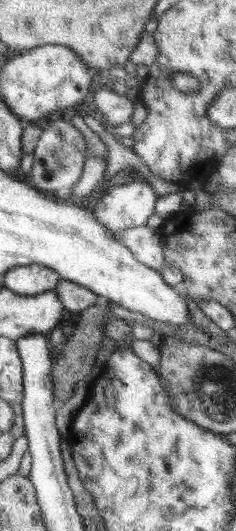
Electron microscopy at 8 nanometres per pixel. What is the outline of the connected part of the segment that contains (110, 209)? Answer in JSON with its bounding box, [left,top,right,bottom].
[93,175,157,240]

